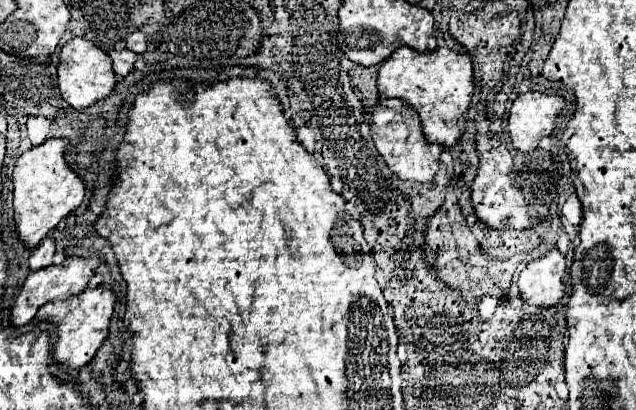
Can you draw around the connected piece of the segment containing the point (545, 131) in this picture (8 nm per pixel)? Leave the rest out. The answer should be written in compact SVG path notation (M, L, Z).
M528 91L516 97L508 117L508 133L514 149L532 153L540 139L548 137L556 127L556 117L564 109L560 95Z

